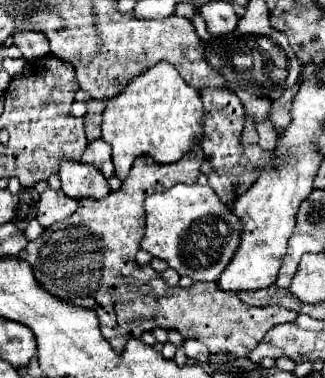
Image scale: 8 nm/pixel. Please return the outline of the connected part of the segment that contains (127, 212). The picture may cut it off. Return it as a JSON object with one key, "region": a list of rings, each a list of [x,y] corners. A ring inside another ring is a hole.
{"region":[[[200,140],[184,158],[172,164],[158,164],[148,156],[136,158],[128,178],[118,190],[112,190],[102,200],[82,198],[80,208],[72,216],[52,224],[40,240],[28,242],[18,256],[32,266],[34,276],[48,292],[76,306],[94,308],[102,334],[116,352],[120,352],[130,338],[140,338],[142,332],[160,326],[164,330],[176,328],[184,338],[204,342],[210,352],[248,356],[272,326],[294,322],[298,316],[280,306],[248,306],[240,302],[236,294],[220,290],[216,282],[198,282],[190,288],[168,286],[162,274],[150,266],[138,266],[134,256],[144,234],[144,200],[178,182],[196,184],[204,160]]]}

